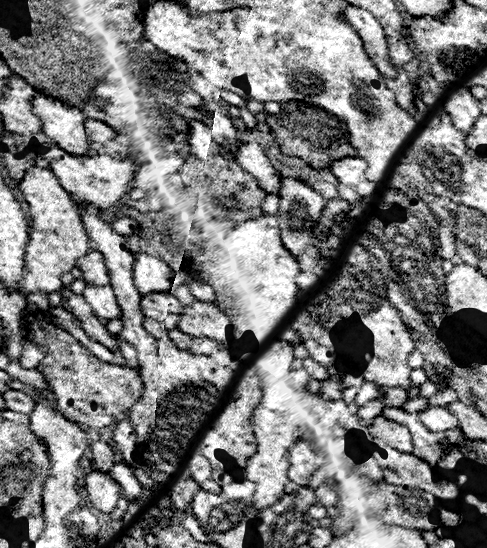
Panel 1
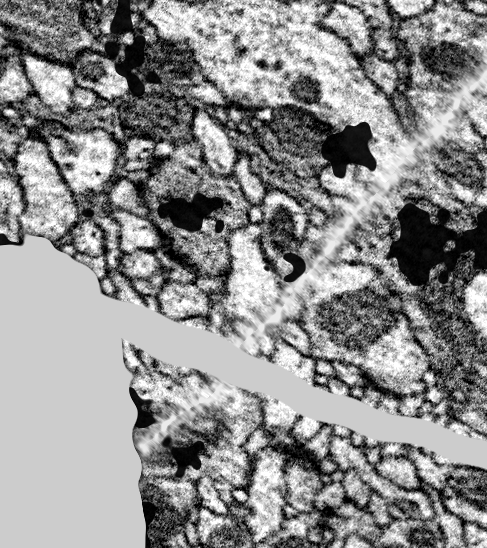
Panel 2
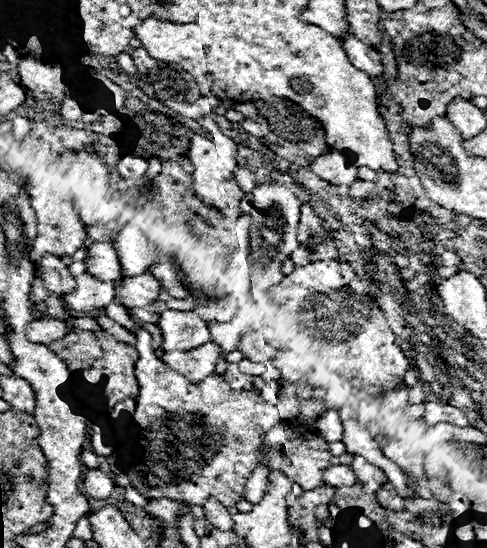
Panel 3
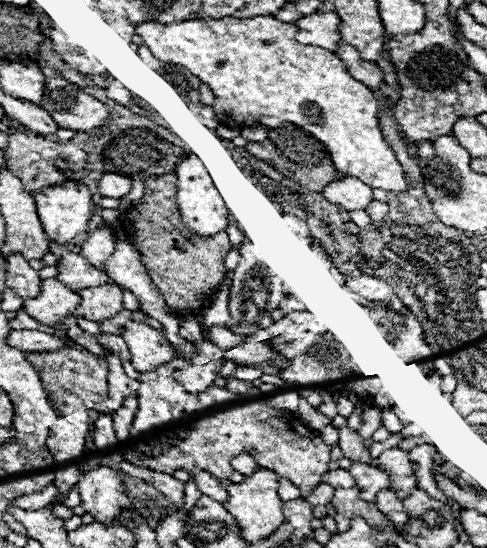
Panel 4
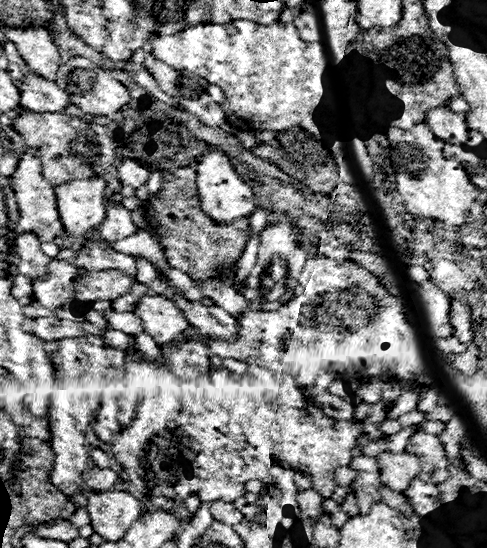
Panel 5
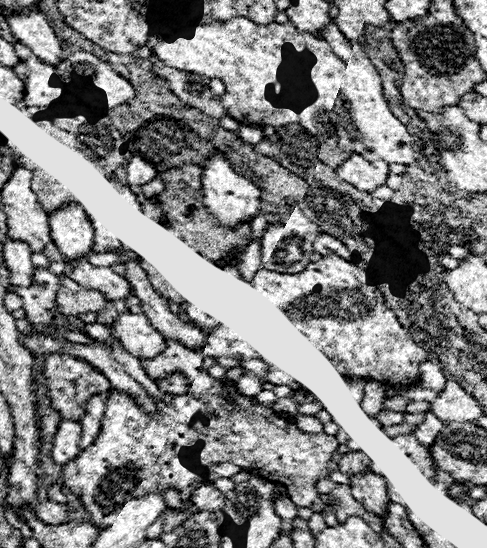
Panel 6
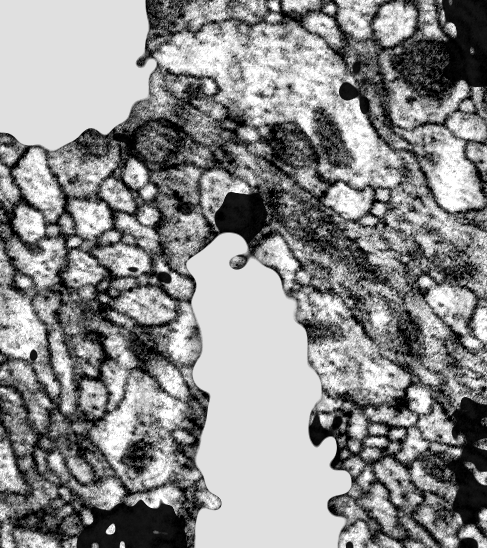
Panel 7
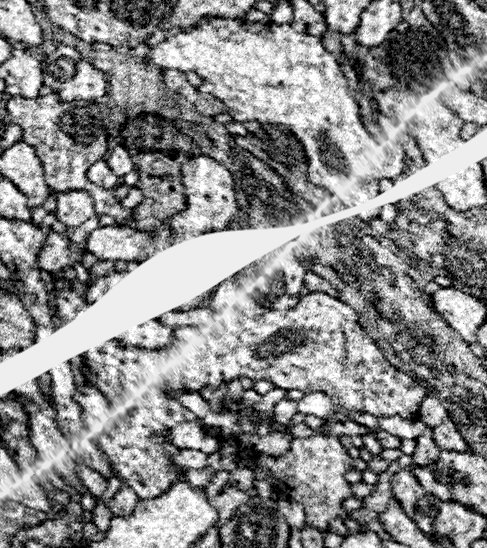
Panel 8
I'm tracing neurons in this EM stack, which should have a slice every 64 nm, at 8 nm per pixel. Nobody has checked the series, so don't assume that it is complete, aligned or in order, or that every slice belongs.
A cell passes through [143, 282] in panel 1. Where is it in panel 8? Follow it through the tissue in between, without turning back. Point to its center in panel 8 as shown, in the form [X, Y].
[99, 173]

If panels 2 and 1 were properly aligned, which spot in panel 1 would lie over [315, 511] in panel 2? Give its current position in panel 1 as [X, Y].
[317, 483]

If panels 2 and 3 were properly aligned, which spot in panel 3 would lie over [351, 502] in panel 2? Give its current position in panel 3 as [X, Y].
[359, 482]

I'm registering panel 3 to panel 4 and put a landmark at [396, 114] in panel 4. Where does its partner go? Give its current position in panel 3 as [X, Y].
[387, 93]

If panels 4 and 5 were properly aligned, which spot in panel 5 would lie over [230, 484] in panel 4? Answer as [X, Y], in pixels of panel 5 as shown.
[244, 506]

